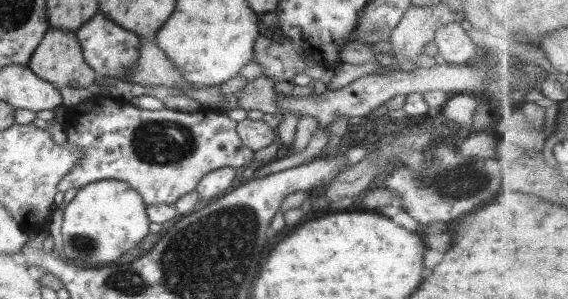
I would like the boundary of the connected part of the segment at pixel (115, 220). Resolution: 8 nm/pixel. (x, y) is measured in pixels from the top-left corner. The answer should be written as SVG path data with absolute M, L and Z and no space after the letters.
M105 180L82 186L64 209L63 257L78 263L80 268L102 268L118 262L150 233L151 221L146 211L143 198L124 181Z

